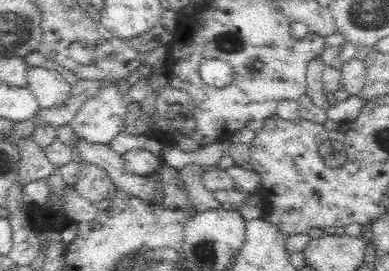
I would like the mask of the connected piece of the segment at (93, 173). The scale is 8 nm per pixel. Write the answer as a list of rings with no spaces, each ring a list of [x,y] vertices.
[[[84,160],[79,161],[80,173],[75,184],[75,189],[90,202],[113,197],[116,193],[112,179],[100,168]]]

